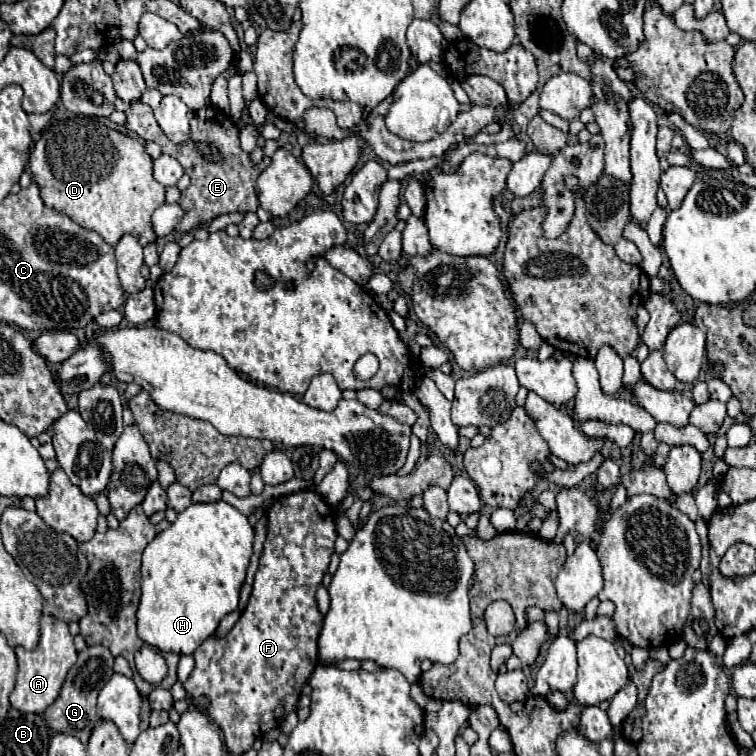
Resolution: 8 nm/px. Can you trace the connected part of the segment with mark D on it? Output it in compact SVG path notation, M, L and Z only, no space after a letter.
M89 116L57 120L35 142L29 168L49 208L97 232L107 244L115 246L125 234L137 236L143 246L155 242L151 214L165 202L165 186L153 178L151 156L139 140L111 130Z

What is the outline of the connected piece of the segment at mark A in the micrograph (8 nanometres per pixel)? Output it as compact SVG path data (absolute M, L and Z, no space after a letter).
M43 614L41 616L41 636L35 650L15 648L17 660L19 660L19 674L15 682L15 690L11 692L11 706L19 712L35 712L41 714L45 708L59 696L59 690L63 686L63 680L69 672L69 668L77 662L77 650L73 646L73 636L69 632L67 622Z

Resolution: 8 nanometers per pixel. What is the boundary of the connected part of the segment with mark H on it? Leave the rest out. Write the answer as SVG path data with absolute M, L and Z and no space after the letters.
M223 500L213 504L191 504L185 508L177 520L157 534L143 550L141 602L137 608L139 638L161 652L193 654L215 632L221 618L237 608L249 558L253 554L253 538L255 532L247 516Z

